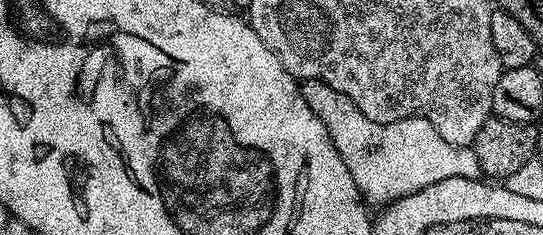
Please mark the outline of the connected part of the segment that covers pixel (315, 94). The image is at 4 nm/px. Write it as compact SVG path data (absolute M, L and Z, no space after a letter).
M301 81L300 87L303 99L307 99L307 107L323 119L323 127L327 127L331 143L335 143L335 151L343 155L343 163L347 163L351 179L355 179L362 197L370 206L384 207L443 179L458 177L476 181L482 176L473 148L447 143L447 139L443 139L427 119L408 117L395 123L375 123L367 119L367 115L363 115L347 95L343 95L343 91L327 87L327 83Z

